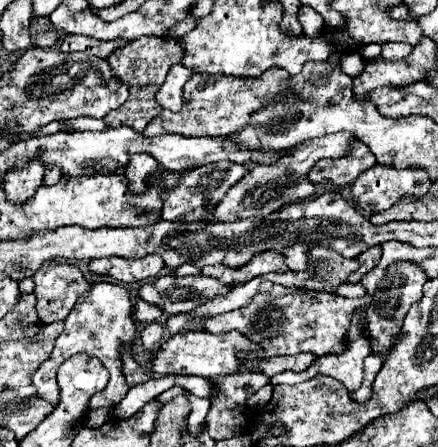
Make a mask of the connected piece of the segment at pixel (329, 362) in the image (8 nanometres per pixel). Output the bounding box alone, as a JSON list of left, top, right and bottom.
[270,310,371,392]

